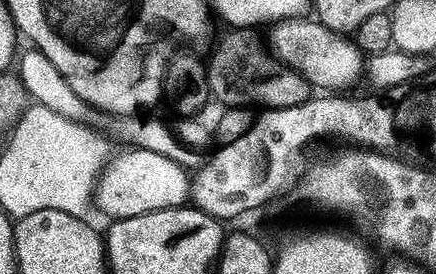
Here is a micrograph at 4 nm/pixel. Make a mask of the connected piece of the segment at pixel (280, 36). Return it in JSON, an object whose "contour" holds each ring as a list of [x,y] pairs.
{"contour":[[[309,17],[278,19],[268,28],[268,50],[278,63],[290,67],[317,89],[345,89],[363,75],[363,52],[352,38],[336,31],[328,31],[321,23]]]}

